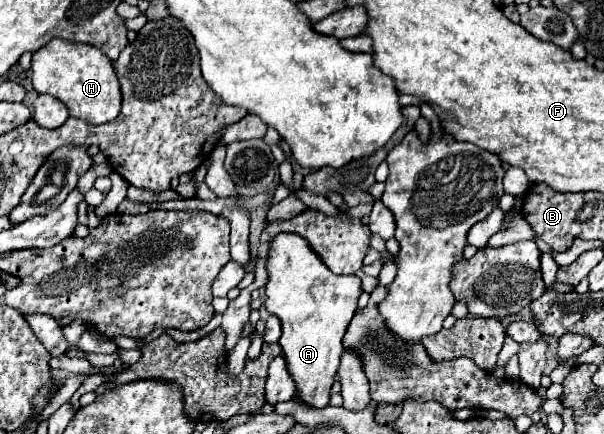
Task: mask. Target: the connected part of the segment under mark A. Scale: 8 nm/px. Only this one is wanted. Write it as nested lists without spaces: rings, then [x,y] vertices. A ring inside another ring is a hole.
[[[280,233],[278,239],[272,239],[270,243],[270,257],[268,257],[268,285],[264,289],[264,307],[268,313],[276,315],[282,323],[282,337],[280,337],[280,347],[282,347],[282,357],[286,359],[288,373],[296,383],[296,395],[300,401],[308,407],[328,407],[330,403],[330,387],[334,383],[334,375],[340,365],[340,355],[342,355],[342,337],[346,333],[346,327],[350,319],[356,313],[358,305],[358,295],[362,291],[360,279],[356,275],[334,275],[324,267],[320,257],[312,253],[308,243],[300,239],[298,235],[292,233]]]

